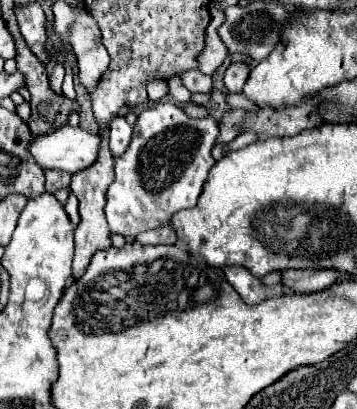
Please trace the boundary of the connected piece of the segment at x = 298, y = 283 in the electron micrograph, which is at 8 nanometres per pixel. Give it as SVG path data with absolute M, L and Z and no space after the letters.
M283 270L283 284L297 294L321 292L335 284L339 278L337 270Z

